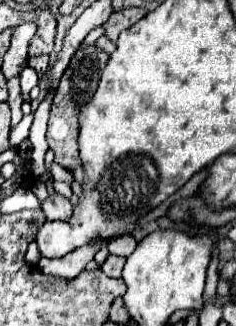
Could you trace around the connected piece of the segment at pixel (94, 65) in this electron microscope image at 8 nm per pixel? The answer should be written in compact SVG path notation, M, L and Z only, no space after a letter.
M90 46L82 52L76 52L70 60L70 66L62 74L62 80L60 80L60 86L56 90L56 98L54 98L54 104L52 104L52 110L50 110L46 138L48 138L50 148L54 150L56 162L66 170L80 170L82 168L82 162L80 162L80 156L78 156L78 134L80 134L78 114L80 114L80 108L86 106L86 102L96 92L100 72L106 66L108 58L110 56L106 52L102 52L96 46Z

